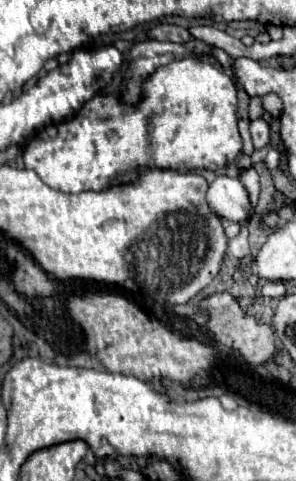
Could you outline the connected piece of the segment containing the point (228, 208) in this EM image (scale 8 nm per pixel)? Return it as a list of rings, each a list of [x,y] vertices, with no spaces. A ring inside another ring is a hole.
[[[218,175],[208,187],[206,201],[210,209],[220,217],[226,217],[236,223],[240,223],[242,219],[248,219],[250,201],[248,201],[246,189],[238,179]]]

